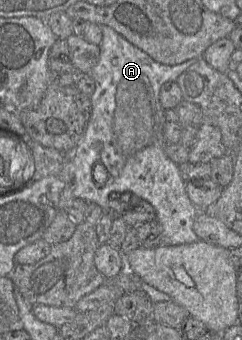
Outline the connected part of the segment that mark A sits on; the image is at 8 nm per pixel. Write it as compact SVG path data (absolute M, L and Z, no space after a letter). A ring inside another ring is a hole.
M100 25L100 29L102 31L102 40L99 45L100 48L100 56L98 63L91 69L89 72L95 83L95 90L93 94L90 96L91 100L91 114L85 128L84 134L80 139L79 143L75 147L74 151L71 153L71 160L74 163L74 179L73 179L73 194L75 198L84 199L87 202L94 202L98 204L101 208L103 208L104 212L108 210L108 201L109 196L112 193L123 193L130 192L145 201L149 202L156 211L156 221L160 224L163 232L163 244L167 245L181 245L197 242L199 237L194 232L194 222L199 214L199 209L192 203L188 194L186 192L186 181L182 178L181 172L179 170L179 165L173 162L165 153L166 140L164 138L164 125L165 115L164 110L160 103L160 89L161 86L166 82L176 82L178 76L190 65L195 63L198 58L192 58L183 63L176 65L166 65L159 63L152 59L147 53L131 44L128 40L126 40L123 36L113 30L111 27L107 25ZM96 163L101 163L110 173L110 180L104 186L97 186L93 179L93 167Z

